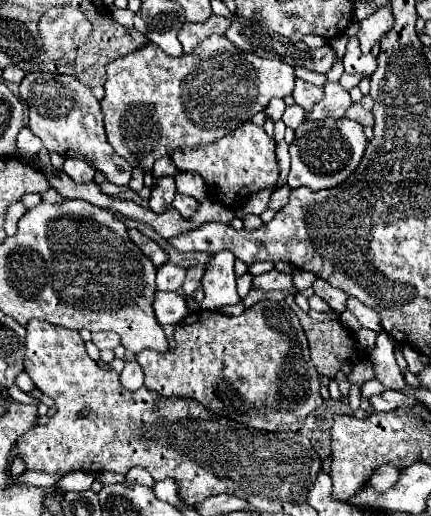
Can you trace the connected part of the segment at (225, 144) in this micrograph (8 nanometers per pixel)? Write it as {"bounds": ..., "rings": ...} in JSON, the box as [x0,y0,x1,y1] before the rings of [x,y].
{"bounds":[171,122,279,206],"rings":[[[245,122],[231,136],[225,136],[219,142],[211,142],[197,150],[175,150],[171,154],[171,160],[179,170],[197,172],[205,180],[207,188],[215,192],[214,197],[227,206],[235,205],[238,200],[249,198],[259,190],[275,186],[279,178],[275,140],[269,138],[265,130],[261,126],[255,126],[253,122]]]}

